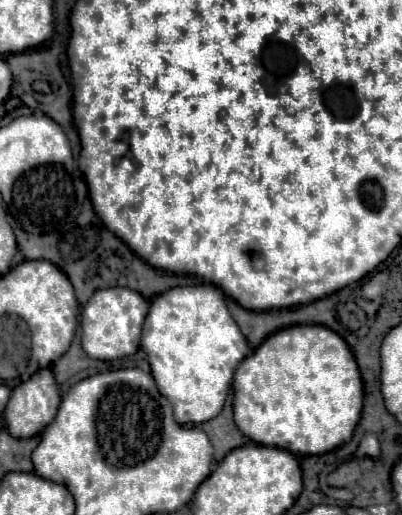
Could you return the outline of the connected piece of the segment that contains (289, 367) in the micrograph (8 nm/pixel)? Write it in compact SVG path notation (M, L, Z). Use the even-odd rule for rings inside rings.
M321 324L281 328L247 356L233 378L233 418L237 428L257 444L277 446L293 454L325 454L351 440L363 406L363 382L347 342Z

